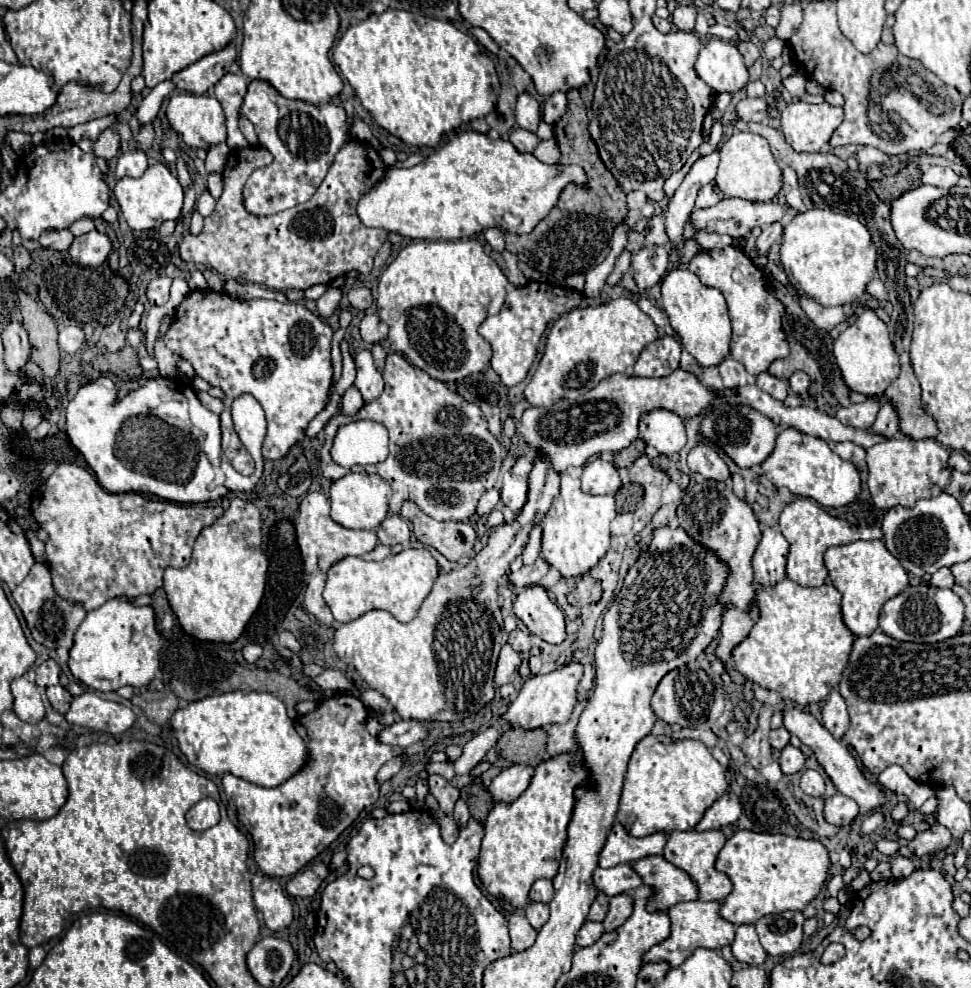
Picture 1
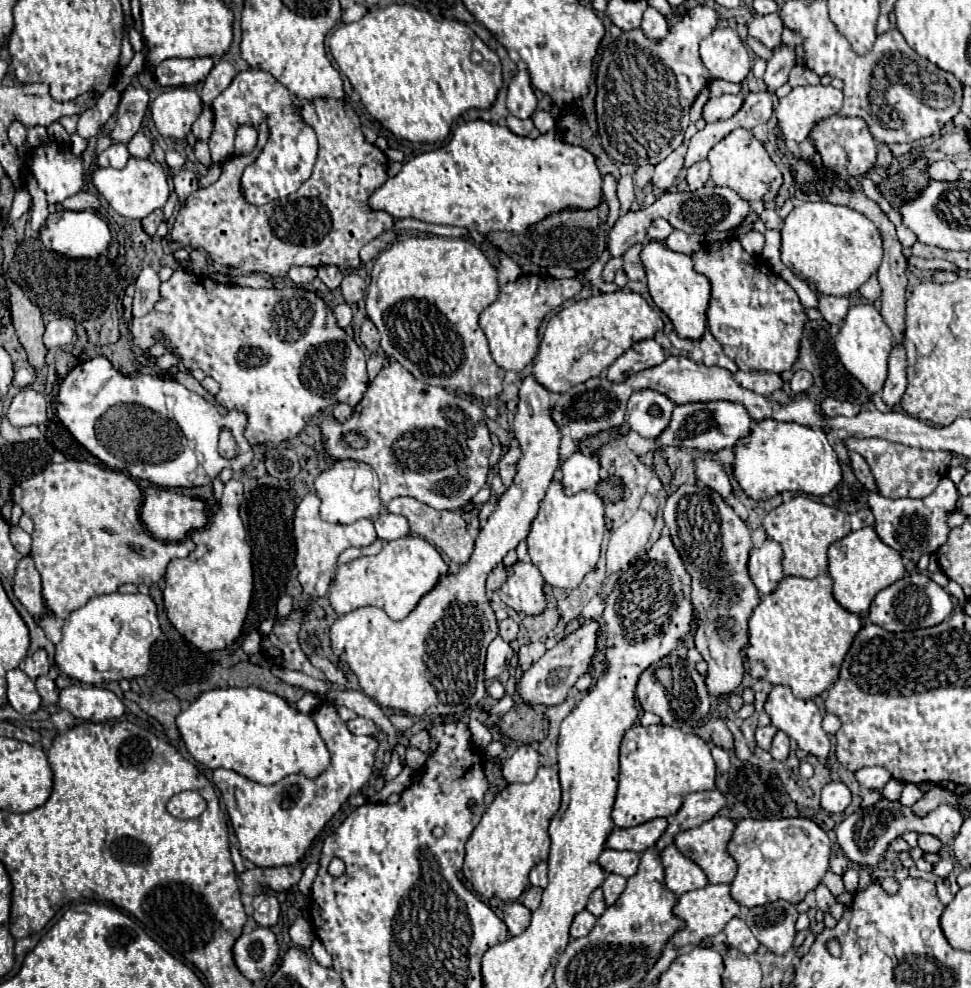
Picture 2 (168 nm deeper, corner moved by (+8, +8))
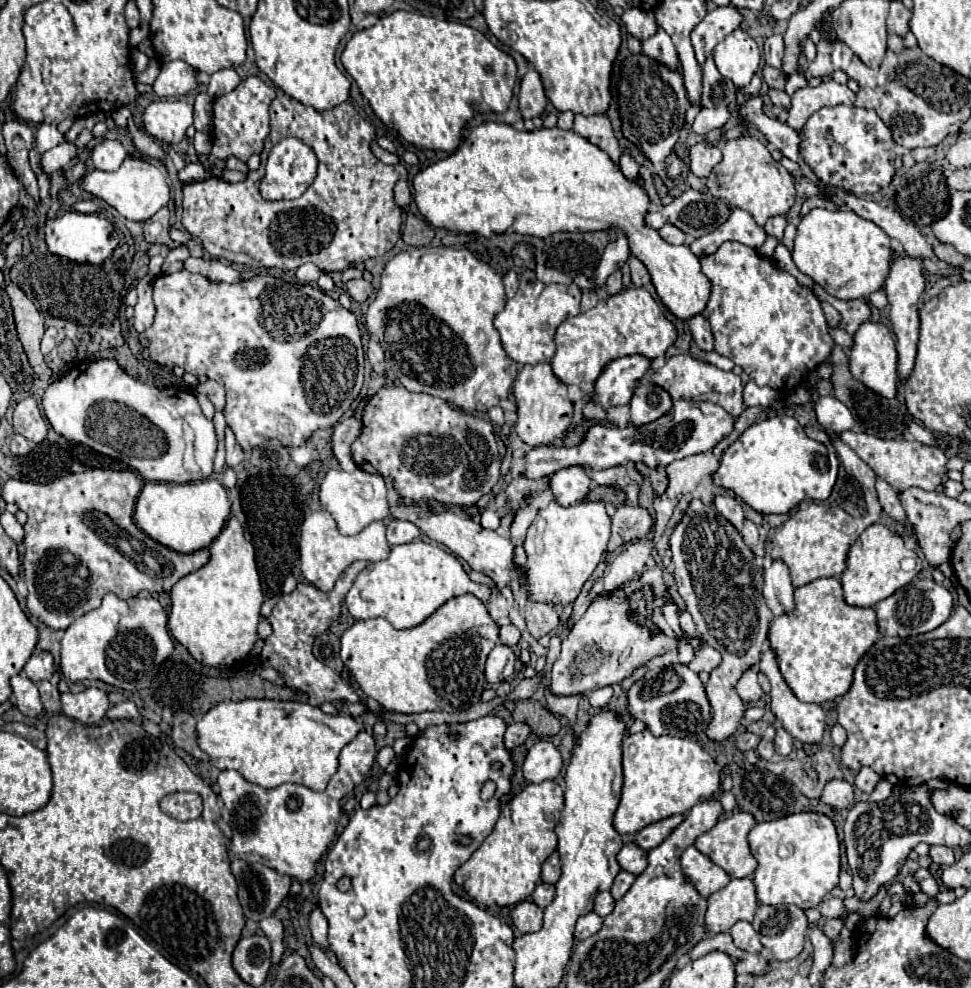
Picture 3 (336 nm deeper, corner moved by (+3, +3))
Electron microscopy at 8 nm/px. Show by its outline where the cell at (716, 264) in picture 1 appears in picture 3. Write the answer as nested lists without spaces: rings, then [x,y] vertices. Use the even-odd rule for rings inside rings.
[[[725,241],[713,255],[701,259],[701,269],[711,281],[711,297],[703,315],[711,323],[715,351],[733,359],[743,371],[757,383],[777,391],[791,391],[805,381],[805,377],[821,365],[833,349],[833,337],[827,331],[827,321],[821,309],[821,301],[809,287],[797,283],[793,275],[779,269],[769,257],[757,249],[737,241]]]

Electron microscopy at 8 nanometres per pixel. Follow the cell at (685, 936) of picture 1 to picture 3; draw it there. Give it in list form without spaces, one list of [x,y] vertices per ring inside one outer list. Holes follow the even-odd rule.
[[[751,877],[743,879],[731,879],[731,883],[713,895],[709,895],[709,909],[705,915],[707,921],[707,931],[709,933],[723,933],[729,931],[737,921],[753,921],[753,915],[757,911],[757,895],[755,895],[755,885]]]

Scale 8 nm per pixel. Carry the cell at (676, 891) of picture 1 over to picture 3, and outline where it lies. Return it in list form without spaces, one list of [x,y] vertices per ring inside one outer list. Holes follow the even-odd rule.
[[[693,845],[683,853],[681,867],[683,867],[685,875],[689,877],[689,881],[705,897],[723,889],[731,881],[731,875],[727,871],[723,871],[719,865],[715,865],[707,855],[703,855]]]

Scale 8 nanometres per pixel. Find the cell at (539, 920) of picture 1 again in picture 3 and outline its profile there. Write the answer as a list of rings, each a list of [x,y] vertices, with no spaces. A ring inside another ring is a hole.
[[[539,883],[531,895],[531,899],[541,907],[545,909],[555,897],[555,885],[549,885],[549,883]]]

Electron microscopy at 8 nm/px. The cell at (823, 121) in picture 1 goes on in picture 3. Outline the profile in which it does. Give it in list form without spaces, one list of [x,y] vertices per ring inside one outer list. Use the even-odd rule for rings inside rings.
[[[837,81],[821,83],[819,87],[803,87],[791,95],[791,109],[787,117],[787,125],[799,131],[805,121],[813,115],[813,111],[819,111],[821,107],[833,107],[841,103],[853,105],[855,93]]]

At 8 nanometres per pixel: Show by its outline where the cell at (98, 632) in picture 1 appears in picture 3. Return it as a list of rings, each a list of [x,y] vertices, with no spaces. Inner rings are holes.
[[[114,593],[103,597],[103,605],[75,619],[61,639],[61,671],[71,682],[101,680],[125,691],[139,691],[151,685],[151,679],[159,671],[161,663],[171,657],[175,645],[167,629],[167,613],[157,599],[135,597],[130,601],[119,599]]]

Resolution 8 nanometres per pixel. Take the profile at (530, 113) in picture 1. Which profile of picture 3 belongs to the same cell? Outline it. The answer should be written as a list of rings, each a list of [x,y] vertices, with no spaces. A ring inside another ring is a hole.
[[[529,69],[521,81],[521,93],[519,93],[519,109],[523,119],[539,117],[545,111],[547,95],[543,91],[541,77],[535,69]]]

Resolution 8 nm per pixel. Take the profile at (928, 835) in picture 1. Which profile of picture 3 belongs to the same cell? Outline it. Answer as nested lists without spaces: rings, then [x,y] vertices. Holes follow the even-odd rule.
[[[933,845],[929,851],[929,857],[937,863],[937,865],[953,865],[955,857],[953,857],[953,849],[951,847],[943,847],[943,845]]]

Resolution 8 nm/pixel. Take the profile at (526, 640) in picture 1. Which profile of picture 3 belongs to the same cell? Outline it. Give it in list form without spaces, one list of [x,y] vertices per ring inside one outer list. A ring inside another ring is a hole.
[[[511,623],[499,629],[499,643],[503,643],[503,645],[513,647],[513,645],[517,645],[519,637],[521,637],[519,629],[517,629],[517,627]]]

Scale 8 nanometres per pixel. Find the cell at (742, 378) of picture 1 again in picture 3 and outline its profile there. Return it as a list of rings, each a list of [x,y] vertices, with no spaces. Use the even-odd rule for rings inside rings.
[[[699,313],[699,315],[693,315],[687,323],[689,323],[691,335],[693,335],[693,341],[697,343],[697,347],[703,351],[713,351],[713,335],[711,335],[709,321]]]

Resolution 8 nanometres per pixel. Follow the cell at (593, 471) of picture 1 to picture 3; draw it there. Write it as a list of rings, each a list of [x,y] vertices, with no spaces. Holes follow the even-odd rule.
[[[583,467],[561,469],[561,471],[553,473],[549,479],[551,493],[555,495],[555,501],[563,507],[569,507],[569,505],[585,499],[585,495],[589,493],[589,485],[591,485],[591,479],[587,477]]]

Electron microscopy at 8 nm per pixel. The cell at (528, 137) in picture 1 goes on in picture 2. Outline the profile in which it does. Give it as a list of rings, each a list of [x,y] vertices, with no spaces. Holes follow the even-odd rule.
[[[512,116],[506,118],[506,126],[508,126],[514,134],[518,134],[518,136],[528,136],[530,130],[534,128],[534,124],[532,124],[530,118],[528,118],[528,120],[520,120],[520,118],[512,118]]]

